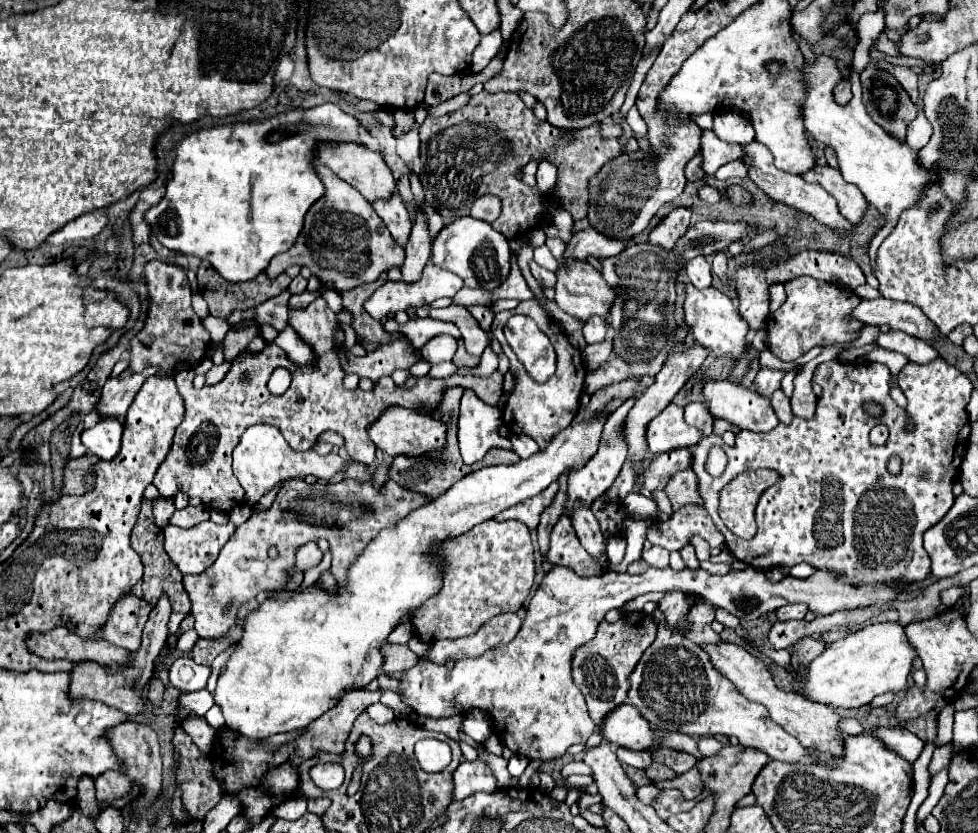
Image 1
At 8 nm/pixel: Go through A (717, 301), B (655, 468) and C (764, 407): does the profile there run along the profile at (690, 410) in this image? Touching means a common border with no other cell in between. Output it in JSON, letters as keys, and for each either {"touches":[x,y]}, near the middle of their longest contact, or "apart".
{"A":"apart","B":"apart","C":{"touches":[708,410]}}

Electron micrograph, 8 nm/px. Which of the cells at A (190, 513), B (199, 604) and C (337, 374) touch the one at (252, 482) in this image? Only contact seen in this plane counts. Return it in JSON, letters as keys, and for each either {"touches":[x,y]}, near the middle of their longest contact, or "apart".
{"A":"apart","B":{"touches":[357,480]},"C":{"touches":[239,441]}}

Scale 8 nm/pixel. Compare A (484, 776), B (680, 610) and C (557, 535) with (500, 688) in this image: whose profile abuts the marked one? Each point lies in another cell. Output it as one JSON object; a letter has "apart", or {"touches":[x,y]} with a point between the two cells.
{"A":"apart","B":{"touches":[677,591]},"C":{"touches":[577,573]}}

